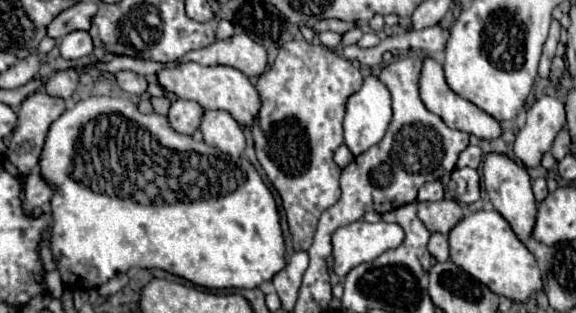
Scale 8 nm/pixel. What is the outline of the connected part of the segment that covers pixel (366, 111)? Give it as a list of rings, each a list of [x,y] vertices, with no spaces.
[[[367,75],[363,79],[363,85],[359,91],[355,91],[349,99],[347,99],[347,111],[345,111],[345,121],[343,121],[343,129],[345,129],[345,145],[349,147],[349,151],[357,157],[363,151],[367,151],[369,147],[373,147],[377,141],[381,141],[381,137],[385,135],[385,129],[391,121],[391,97],[389,97],[389,89],[385,87],[385,83],[381,83],[381,79],[377,75]]]

